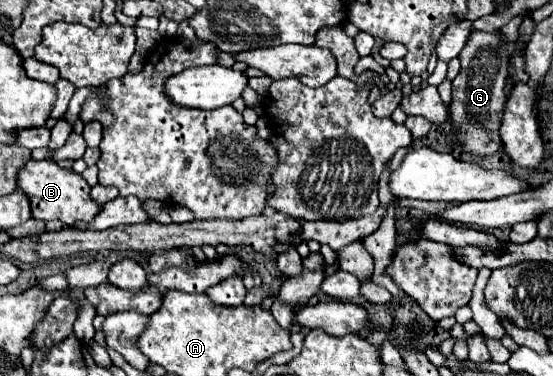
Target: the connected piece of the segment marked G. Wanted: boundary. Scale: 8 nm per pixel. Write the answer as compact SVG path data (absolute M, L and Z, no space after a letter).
M525 18L519 26L519 40L507 42L497 32L477 32L473 30L465 48L461 50L461 72L453 80L453 100L449 104L451 108L451 124L457 130L457 138L463 144L463 148L471 154L489 156L501 148L501 136L499 136L499 116L503 112L503 104L507 100L505 86L509 78L509 60L511 52L515 52L519 46L527 44L531 34L535 32L535 20Z

